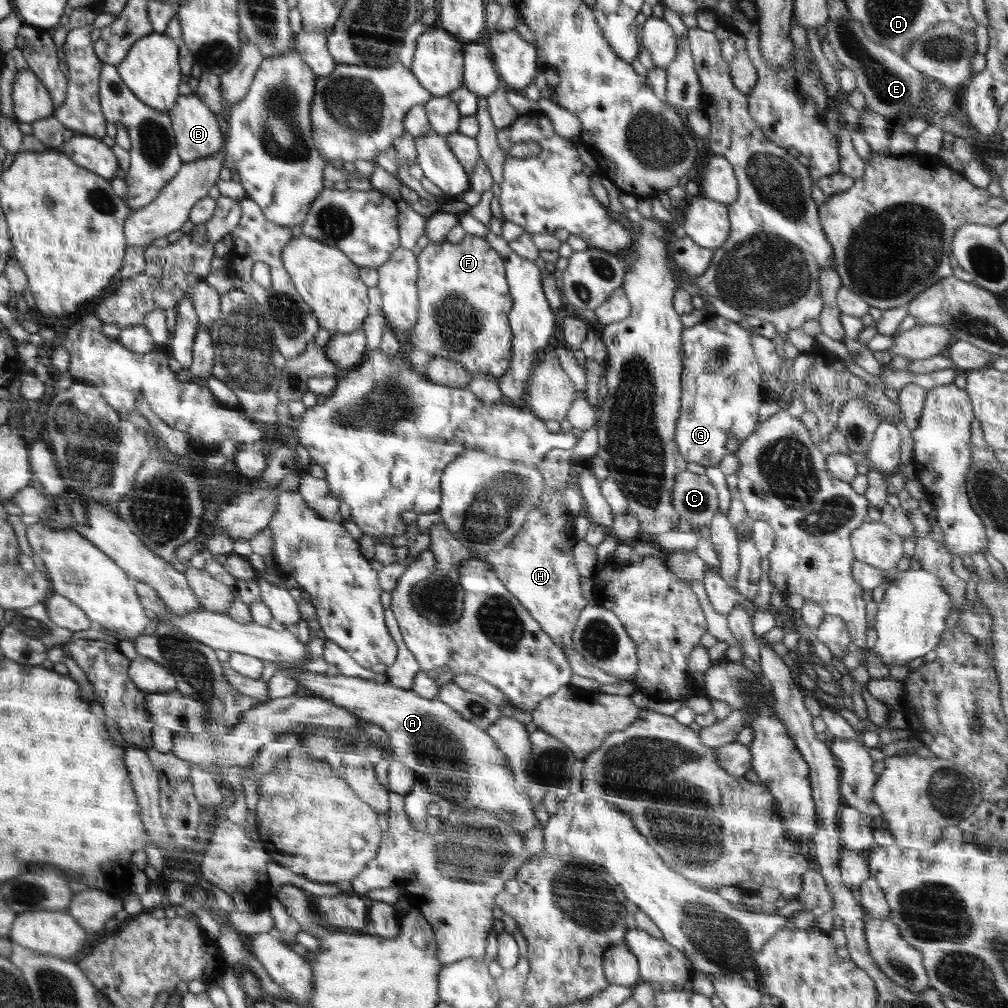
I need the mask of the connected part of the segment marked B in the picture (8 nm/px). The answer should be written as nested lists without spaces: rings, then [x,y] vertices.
[[[187,92],[168,113],[176,131],[181,160],[192,162],[216,155],[223,144],[223,132],[218,118],[200,97]]]

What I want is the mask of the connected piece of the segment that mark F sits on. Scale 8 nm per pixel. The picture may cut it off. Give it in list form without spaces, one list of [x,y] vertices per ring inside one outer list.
[[[467,234],[456,244],[448,241],[429,242],[417,256],[419,307],[416,326],[408,338],[406,351],[417,349],[458,362],[470,376],[486,374],[498,380],[510,368],[513,334],[509,312],[513,305],[505,277],[504,261],[485,237]]]

